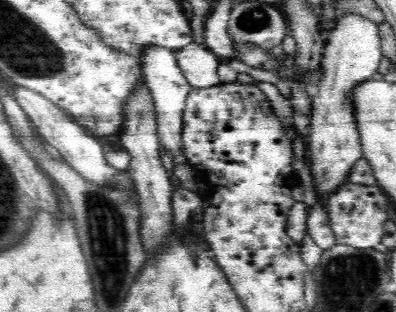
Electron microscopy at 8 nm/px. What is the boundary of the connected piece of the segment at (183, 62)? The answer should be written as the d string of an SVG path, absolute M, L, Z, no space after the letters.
M193 41L191 45L176 52L176 59L178 67L193 88L221 84L217 72L222 61L209 49L204 49Z

